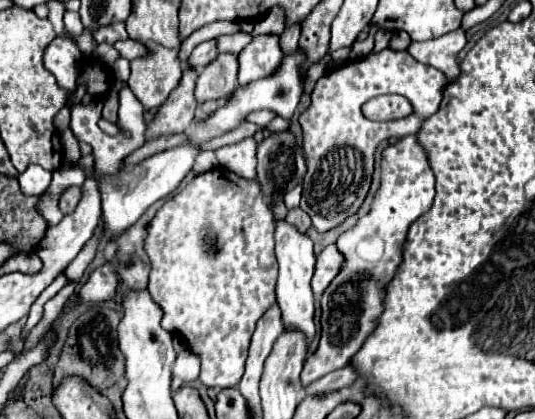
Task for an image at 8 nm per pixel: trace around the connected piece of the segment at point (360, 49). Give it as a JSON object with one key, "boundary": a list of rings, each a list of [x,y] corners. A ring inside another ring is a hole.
{"boundary":[[[376,24],[370,27],[368,37],[365,40],[354,42],[349,55],[350,60],[360,59],[373,50],[375,34],[379,30],[379,27]]]}

